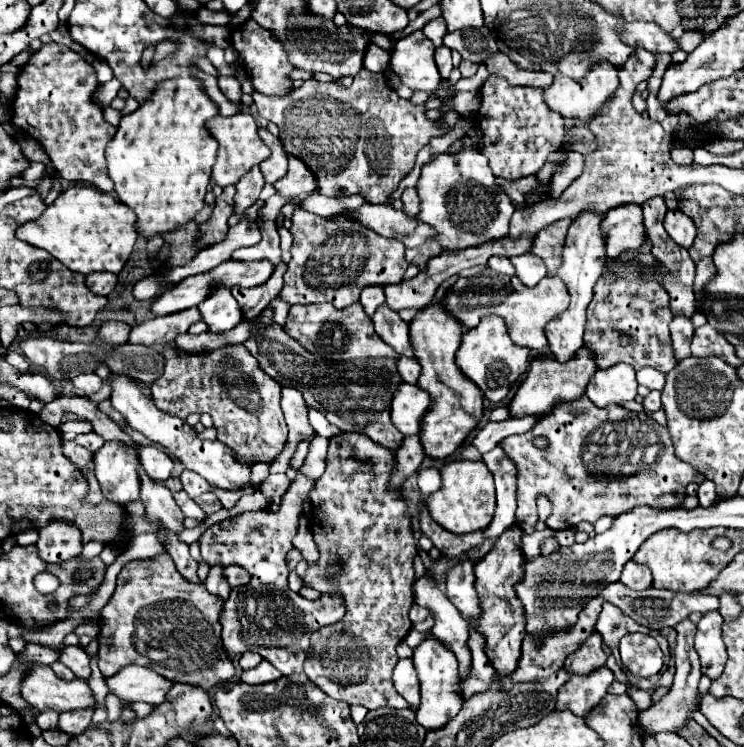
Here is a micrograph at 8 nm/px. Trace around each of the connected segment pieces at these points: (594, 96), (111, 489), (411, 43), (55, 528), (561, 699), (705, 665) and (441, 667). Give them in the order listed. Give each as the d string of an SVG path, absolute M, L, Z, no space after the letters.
M599 62L583 80L575 82L569 76L555 76L555 82L545 90L545 102L549 108L559 112L565 118L577 118L583 124L589 124L593 116L599 112L599 108L611 98L611 94L617 90L619 78L617 78L617 68L611 66L609 62Z
M105 442L95 454L95 476L103 490L103 496L115 504L125 506L139 498L141 480L137 476L141 444L117 444Z
M417 30L395 44L391 68L413 92L423 90L427 94L435 94L441 84L441 76L435 66L433 52L433 42L421 30Z
M53 520L49 526L39 530L39 540L35 546L41 560L53 564L65 562L81 554L81 532L71 524Z
M605 666L595 668L589 676L571 676L557 694L557 710L571 710L577 716L585 716L603 700L613 680L613 672Z
M717 610L705 612L695 634L695 650L701 656L701 670L711 678L717 678L723 672L727 660L725 644L721 640L721 626L723 616Z
M427 634L423 642L413 650L413 662L421 680L421 704L417 708L417 722L427 730L441 728L453 716L457 716L463 704L459 696L457 658L453 656L453 652L449 652L449 648L445 648L445 644L441 644L441 640L437 640L433 634Z

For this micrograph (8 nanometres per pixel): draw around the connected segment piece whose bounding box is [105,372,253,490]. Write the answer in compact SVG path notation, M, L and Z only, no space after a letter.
M111 372L105 384L111 388L109 402L113 404L113 408L117 412L121 412L121 416L127 420L127 424L131 428L139 430L151 442L157 442L157 444L169 448L185 464L185 468L203 476L211 486L223 488L223 490L239 490L245 486L253 486L251 484L251 464L237 460L237 456L233 456L233 450L229 446L221 444L219 440L201 440L185 420L169 416L169 412L157 410L157 406L153 404L153 398L149 396L149 386L145 382L129 376L129 374L113 374Z

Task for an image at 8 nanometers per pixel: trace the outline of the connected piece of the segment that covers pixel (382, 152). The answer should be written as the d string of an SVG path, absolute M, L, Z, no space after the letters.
M365 68L355 76L355 80L353 80L353 84L351 84L349 88L339 86L335 80L333 80L333 82L307 80L303 86L293 88L293 90L289 92L289 96L263 96L263 94L259 94L259 92L253 92L253 102L255 102L255 106L257 106L257 110L259 110L259 114L261 114L263 118L267 118L269 122L275 122L275 124L279 126L279 138L281 138L281 142L283 142L285 152L287 152L287 154L293 154L293 156L297 156L297 158L301 158L301 160L309 166L309 170L311 170L311 172L317 176L317 180L319 180L319 190L321 190L321 194L325 194L325 196L335 196L339 190L343 190L345 194L363 194L371 204L385 204L387 198L389 198L389 194L395 192L397 186L399 186L399 182L413 170L419 148L425 146L433 136L441 136L441 132L437 130L435 122L431 122L431 120L425 118L425 108L423 108L423 106L415 106L415 104L411 104L409 100L399 98L399 94L387 84L387 80L385 80L385 76L383 76L381 72L369 72L369 70L365 70Z

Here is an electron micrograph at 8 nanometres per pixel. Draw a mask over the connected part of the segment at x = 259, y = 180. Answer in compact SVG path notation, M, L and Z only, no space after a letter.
M253 168L249 174L245 174L237 182L237 194L235 194L235 212L243 212L251 204L257 202L261 190L265 186L265 180L261 176L259 168Z

